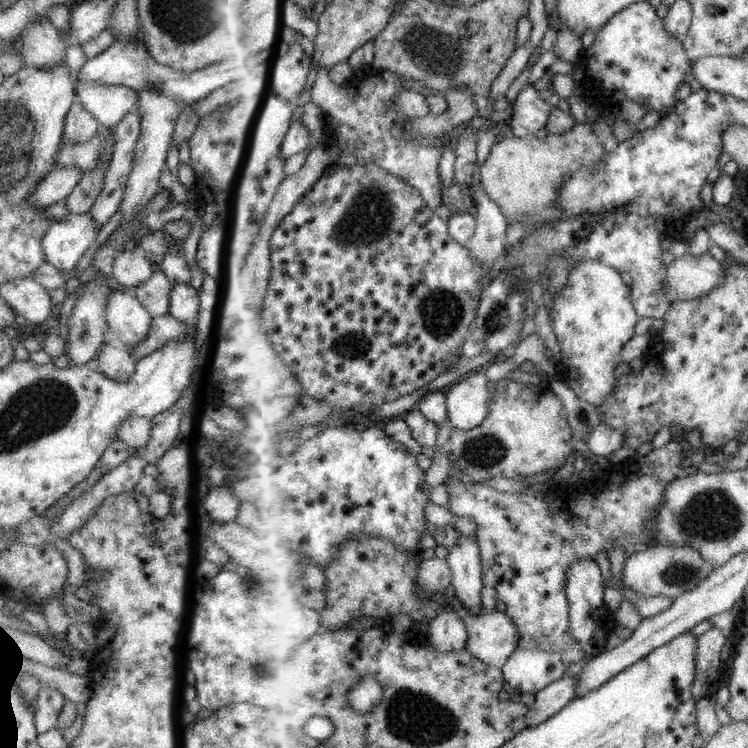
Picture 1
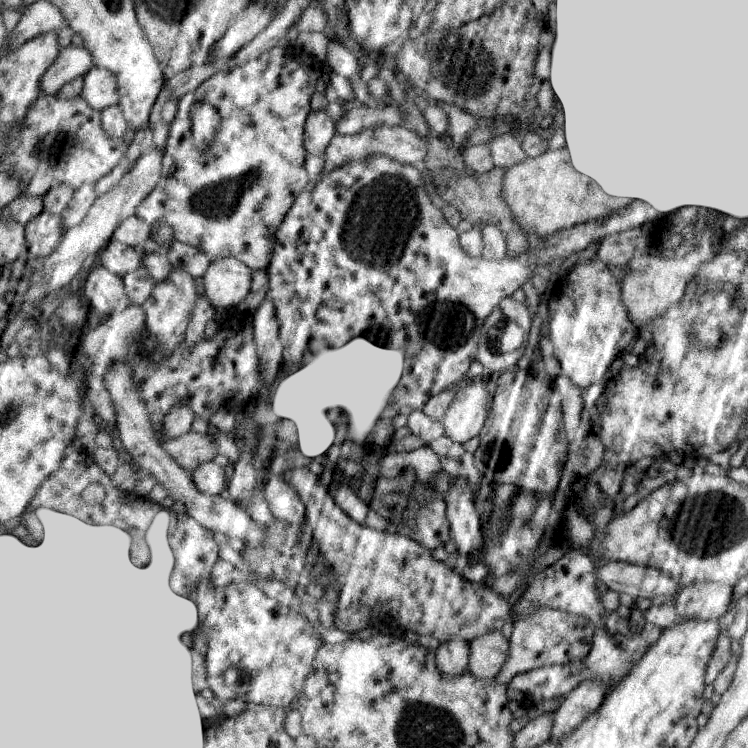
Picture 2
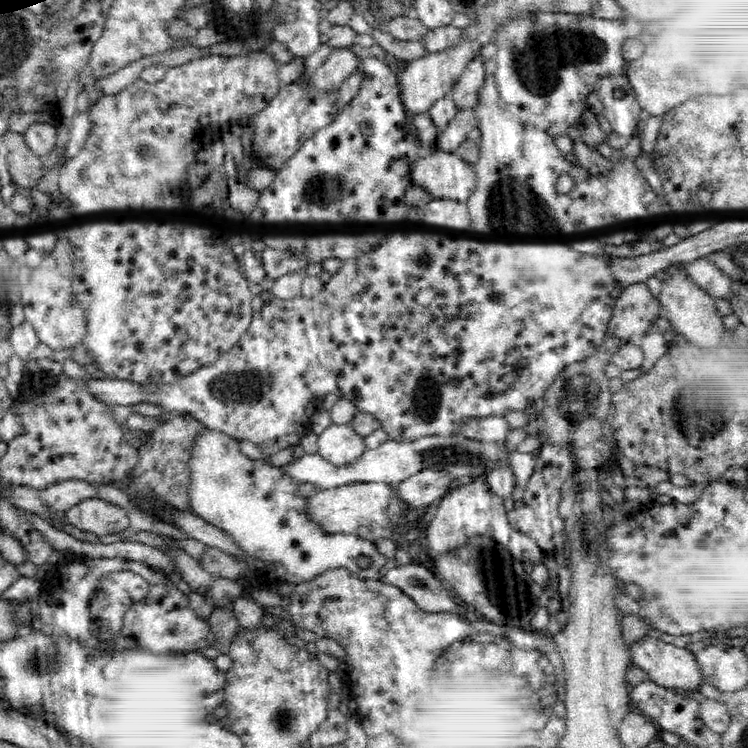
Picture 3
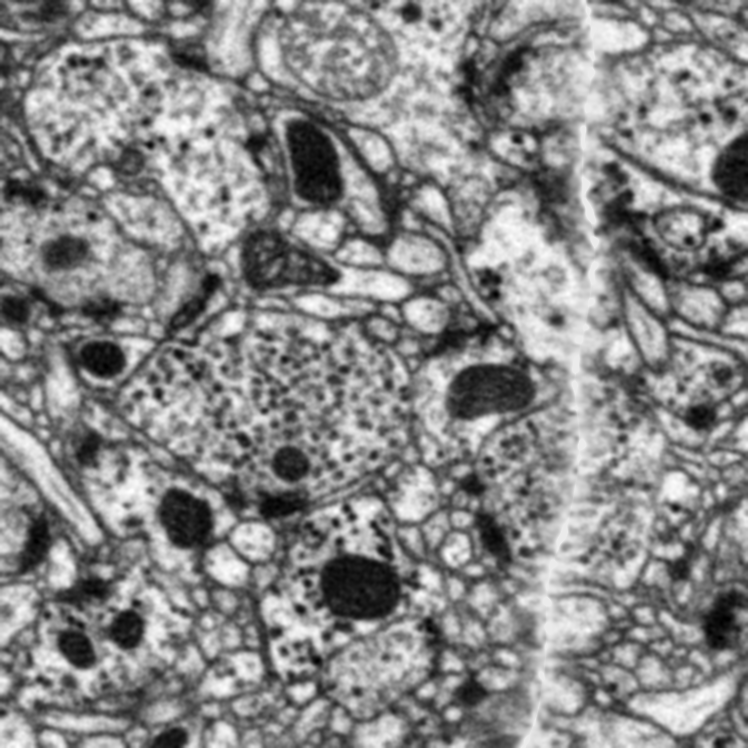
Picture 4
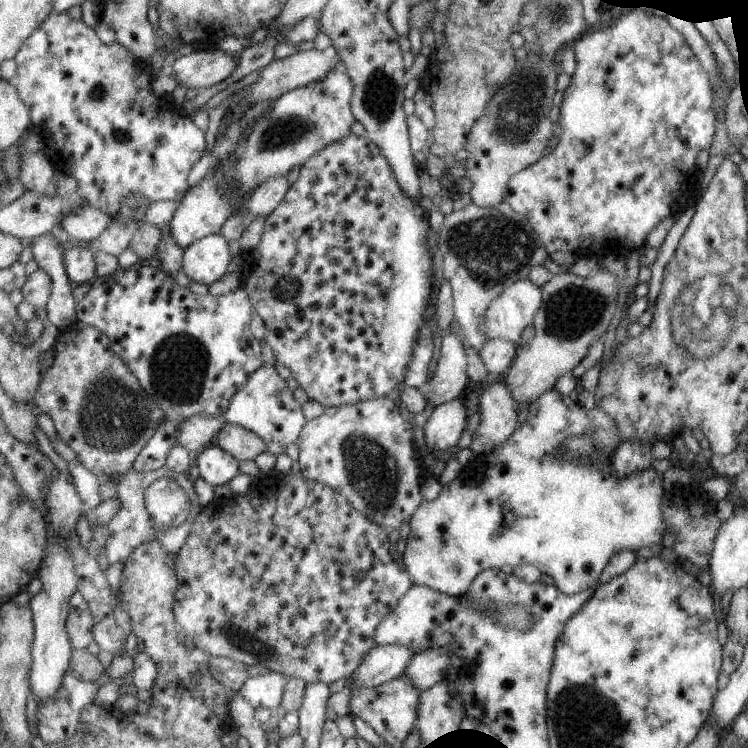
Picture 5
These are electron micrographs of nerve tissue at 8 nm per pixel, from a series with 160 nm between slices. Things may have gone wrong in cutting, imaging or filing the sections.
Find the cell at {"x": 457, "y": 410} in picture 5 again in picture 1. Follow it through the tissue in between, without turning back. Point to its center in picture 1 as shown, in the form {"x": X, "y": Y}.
{"x": 470, "y": 401}

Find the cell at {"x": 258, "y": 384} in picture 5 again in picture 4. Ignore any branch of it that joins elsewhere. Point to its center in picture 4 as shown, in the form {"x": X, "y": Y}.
{"x": 413, "y": 495}

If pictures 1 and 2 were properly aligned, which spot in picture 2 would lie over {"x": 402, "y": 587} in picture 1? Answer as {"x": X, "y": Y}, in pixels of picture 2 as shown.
{"x": 413, "y": 596}

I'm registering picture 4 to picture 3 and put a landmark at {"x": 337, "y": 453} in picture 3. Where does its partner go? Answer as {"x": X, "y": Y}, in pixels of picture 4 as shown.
{"x": 431, "y": 305}

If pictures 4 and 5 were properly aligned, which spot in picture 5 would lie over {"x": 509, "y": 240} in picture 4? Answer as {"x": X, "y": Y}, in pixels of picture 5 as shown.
{"x": 526, "y": 500}

